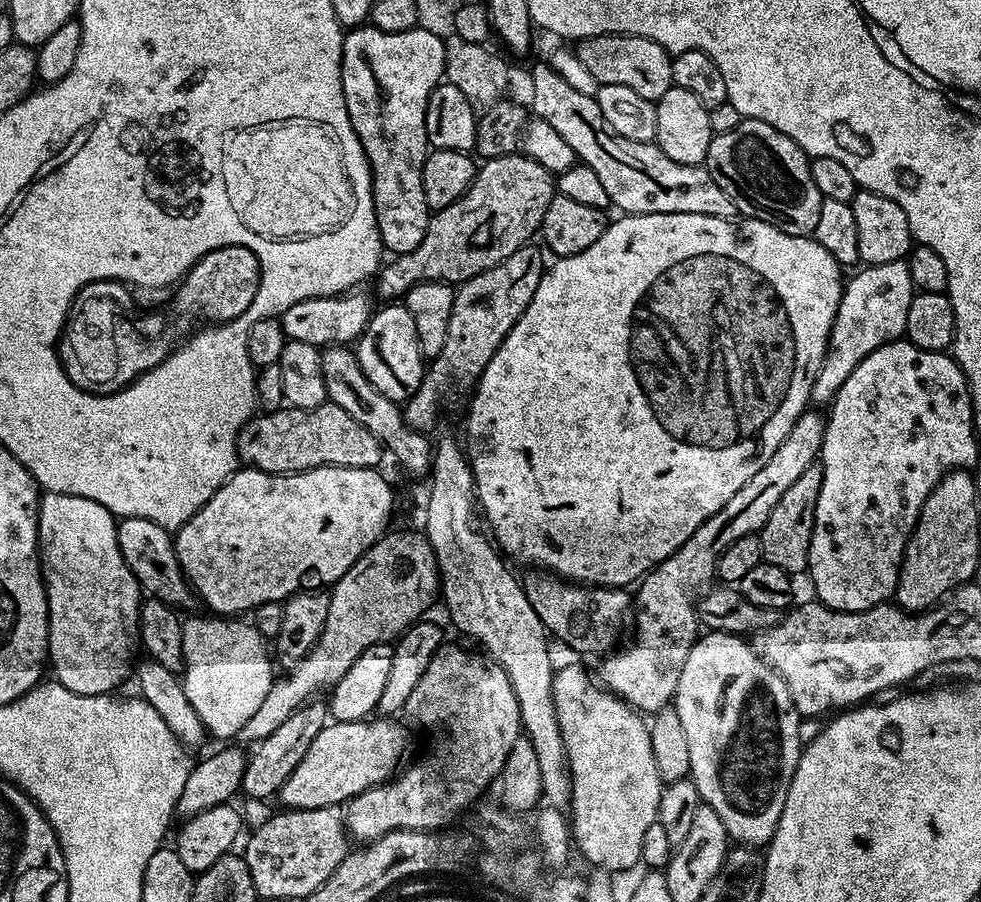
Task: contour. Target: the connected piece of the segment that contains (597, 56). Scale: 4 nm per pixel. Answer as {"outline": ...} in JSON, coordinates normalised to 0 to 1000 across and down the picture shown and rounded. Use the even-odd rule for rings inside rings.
{"outline":[[[599,40],[586,50],[590,68],[606,82],[611,93],[622,95],[639,95],[647,100],[653,109],[673,111],[685,92],[685,62],[671,47],[653,40]]]}

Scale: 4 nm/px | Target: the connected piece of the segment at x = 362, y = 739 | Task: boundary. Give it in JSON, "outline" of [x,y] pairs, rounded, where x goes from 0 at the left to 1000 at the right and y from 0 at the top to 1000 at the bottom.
{"outline":[[[381,797],[331,803],[324,818],[316,823],[312,840],[304,845],[300,858],[296,858],[296,863],[292,863],[292,867],[285,873],[283,887],[290,890],[286,892],[294,898],[347,894],[375,874],[380,874],[382,869],[399,865],[409,850],[408,841],[411,840],[412,828],[416,825],[416,812],[410,804],[400,799],[403,797]]]}

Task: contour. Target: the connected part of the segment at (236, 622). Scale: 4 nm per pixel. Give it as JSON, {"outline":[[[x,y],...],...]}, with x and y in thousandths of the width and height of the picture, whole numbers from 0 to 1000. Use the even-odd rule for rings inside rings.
{"outline":[[[191,684],[186,690],[186,757],[209,810],[215,817],[239,818],[275,767],[278,733],[270,706],[259,692],[245,685],[213,684]]]}

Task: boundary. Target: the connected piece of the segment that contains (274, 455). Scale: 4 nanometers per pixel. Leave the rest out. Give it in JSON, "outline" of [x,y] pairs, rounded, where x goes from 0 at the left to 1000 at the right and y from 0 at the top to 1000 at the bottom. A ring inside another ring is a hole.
{"outline":[[[331,446],[319,452],[287,451],[281,457],[258,460],[248,472],[241,487],[241,503],[246,516],[278,523],[284,528],[292,523],[311,523],[317,519],[383,519],[386,516],[389,493],[369,468],[361,468],[349,450]]]}

